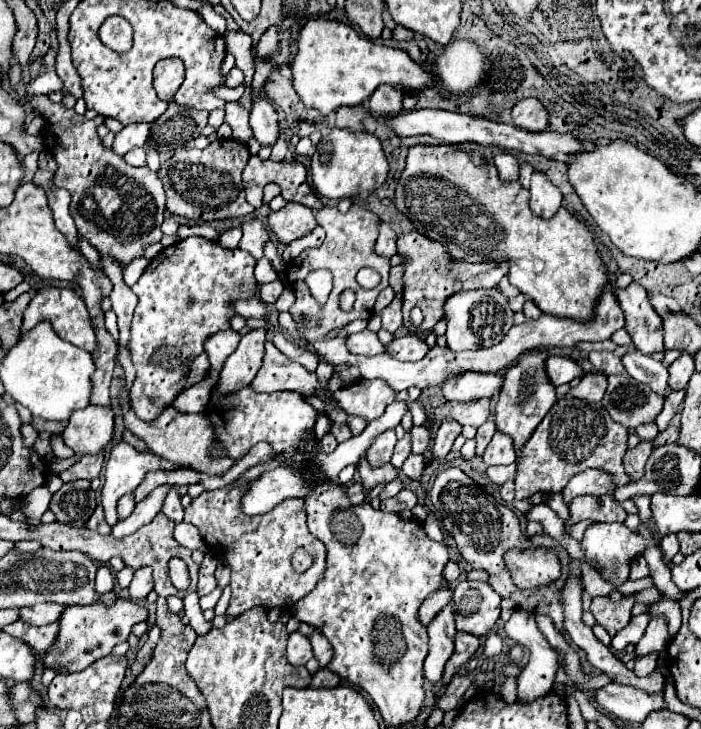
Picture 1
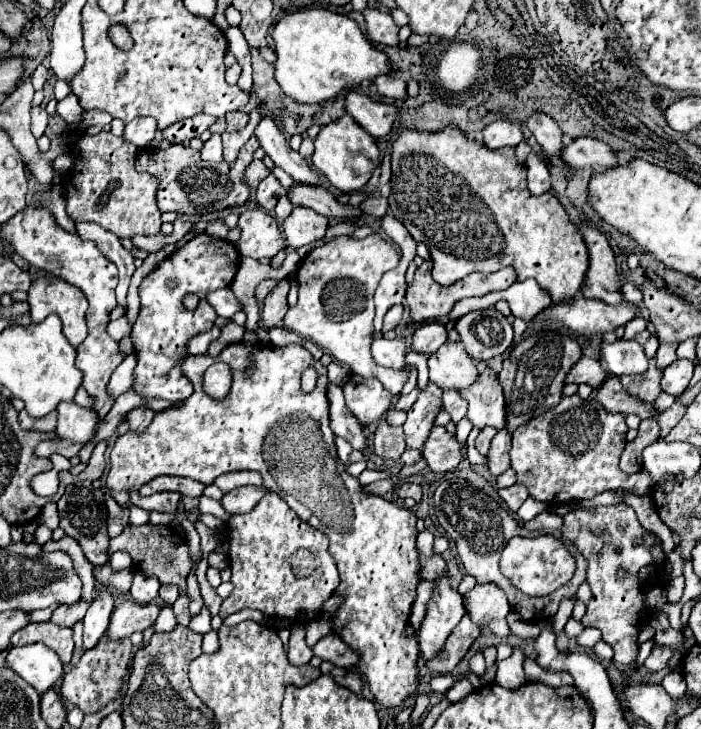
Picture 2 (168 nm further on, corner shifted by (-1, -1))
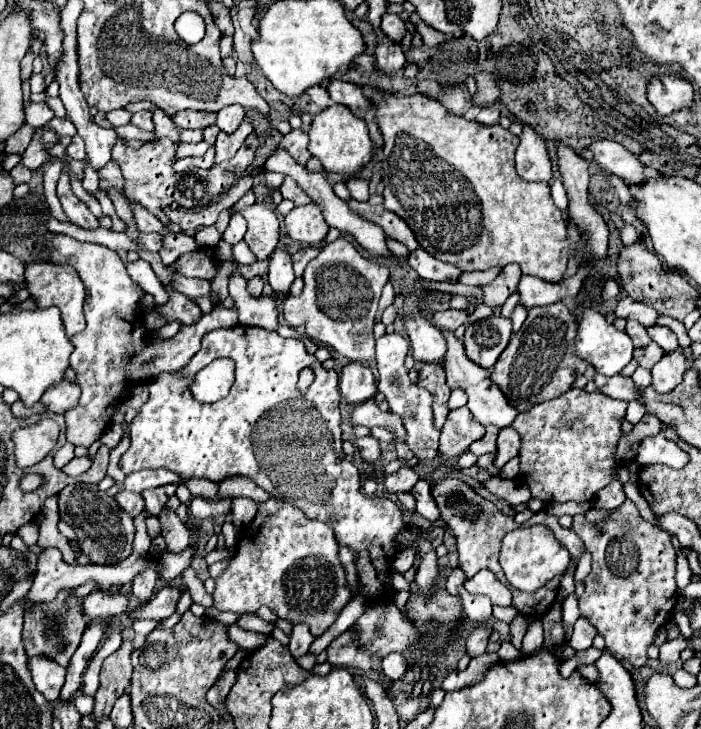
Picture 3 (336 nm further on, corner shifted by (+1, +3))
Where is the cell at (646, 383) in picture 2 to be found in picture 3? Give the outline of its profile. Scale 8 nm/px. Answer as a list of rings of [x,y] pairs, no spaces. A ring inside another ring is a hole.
[[[650,342],[650,344],[644,346],[644,348],[636,348],[636,352],[634,352],[634,360],[638,362],[638,366],[642,366],[642,368],[646,368],[646,370],[652,370],[652,366],[654,366],[662,356],[664,356],[664,350],[662,350],[658,344],[654,344],[654,342]]]

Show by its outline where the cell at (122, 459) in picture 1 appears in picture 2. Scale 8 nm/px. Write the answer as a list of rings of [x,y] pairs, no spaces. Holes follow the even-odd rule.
[[[228,344],[218,356],[208,356],[208,354],[202,354],[202,356],[188,356],[184,362],[182,362],[182,374],[192,382],[194,386],[194,394],[182,402],[182,406],[170,406],[166,410],[160,410],[154,414],[154,420],[150,422],[150,426],[144,430],[144,432],[126,432],[124,436],[120,436],[110,452],[110,472],[108,472],[108,478],[106,478],[106,486],[110,490],[138,490],[142,484],[150,482],[152,478],[158,478],[158,476],[182,476],[182,478],[192,478],[192,480],[198,480],[202,484],[212,484],[218,476],[226,474],[226,472],[236,472],[236,470],[254,470],[262,476],[264,480],[264,488],[268,492],[276,492],[278,496],[282,496],[282,500],[286,500],[286,504],[296,512],[296,516],[302,520],[302,522],[308,522],[310,526],[322,530],[324,534],[328,534],[330,538],[330,554],[336,558],[336,564],[338,564],[338,572],[340,572],[340,586],[336,590],[336,594],[342,594],[344,596],[344,604],[338,608],[336,616],[334,616],[334,632],[352,648],[360,650],[362,652],[362,658],[356,666],[356,670],[366,678],[374,698],[386,706],[386,708],[398,708],[408,696],[412,696],[416,690],[418,690],[418,680],[416,680],[416,674],[418,674],[418,642],[416,642],[416,636],[410,636],[410,638],[404,638],[404,628],[408,624],[408,616],[410,616],[410,608],[412,608],[412,602],[416,598],[416,586],[420,582],[420,576],[418,576],[418,550],[416,550],[416,536],[418,536],[418,530],[416,530],[416,514],[404,506],[400,506],[398,502],[390,502],[386,498],[380,498],[380,496],[370,496],[370,494],[364,494],[362,492],[362,486],[358,482],[358,478],[350,476],[346,472],[346,464],[340,462],[338,458],[338,452],[336,452],[336,444],[334,444],[334,432],[330,428],[330,416],[328,416],[328,400],[326,400],[326,388],[328,388],[328,376],[326,376],[326,368],[322,366],[320,360],[314,360],[312,354],[298,346],[298,344],[290,344],[286,348],[274,348],[272,344]],[[214,362],[226,362],[232,366],[234,370],[234,380],[232,380],[232,390],[230,394],[224,398],[224,400],[212,400],[204,394],[202,390],[202,376],[204,376],[204,370],[214,364]],[[246,366],[252,366],[252,372],[248,374],[246,372]],[[308,366],[314,366],[320,374],[318,378],[318,384],[314,388],[312,394],[302,394],[300,390],[300,376],[302,372],[308,368]]]

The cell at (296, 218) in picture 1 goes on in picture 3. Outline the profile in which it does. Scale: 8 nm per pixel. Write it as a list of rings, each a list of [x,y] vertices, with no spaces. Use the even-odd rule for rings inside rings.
[[[312,202],[306,204],[306,206],[294,208],[286,216],[284,222],[286,222],[288,236],[296,242],[316,244],[316,242],[322,242],[326,232],[328,232],[328,224],[326,224],[320,208]]]

